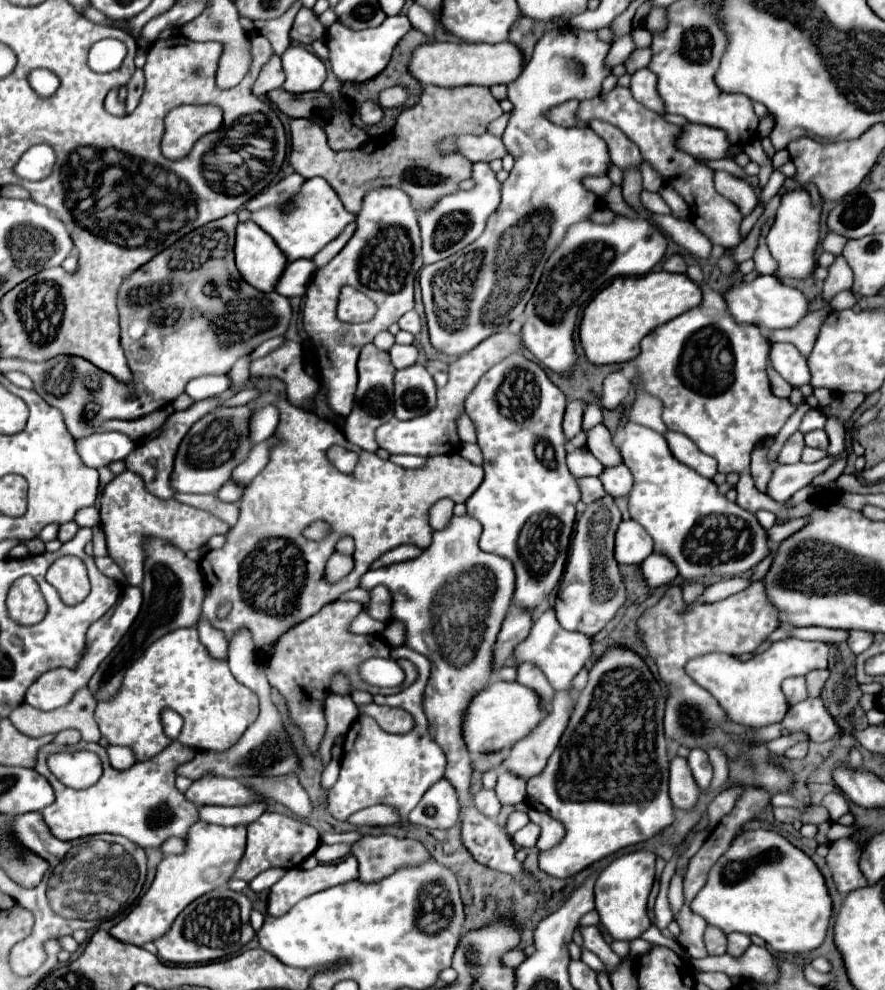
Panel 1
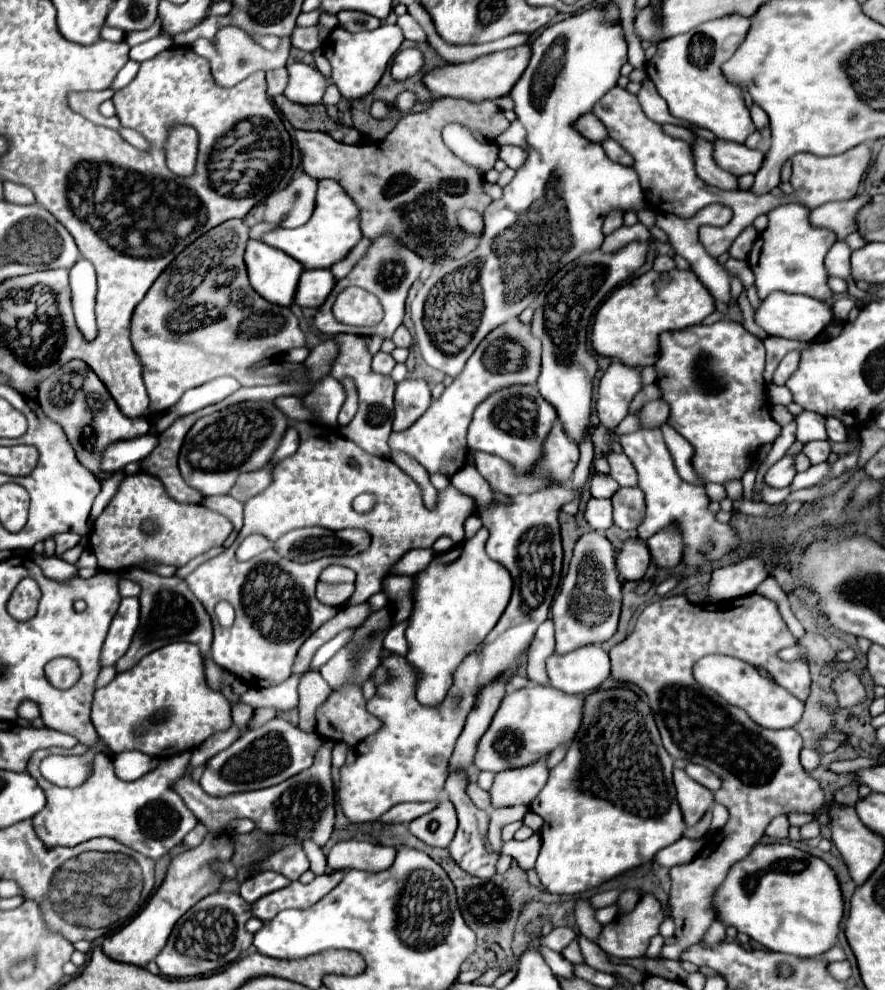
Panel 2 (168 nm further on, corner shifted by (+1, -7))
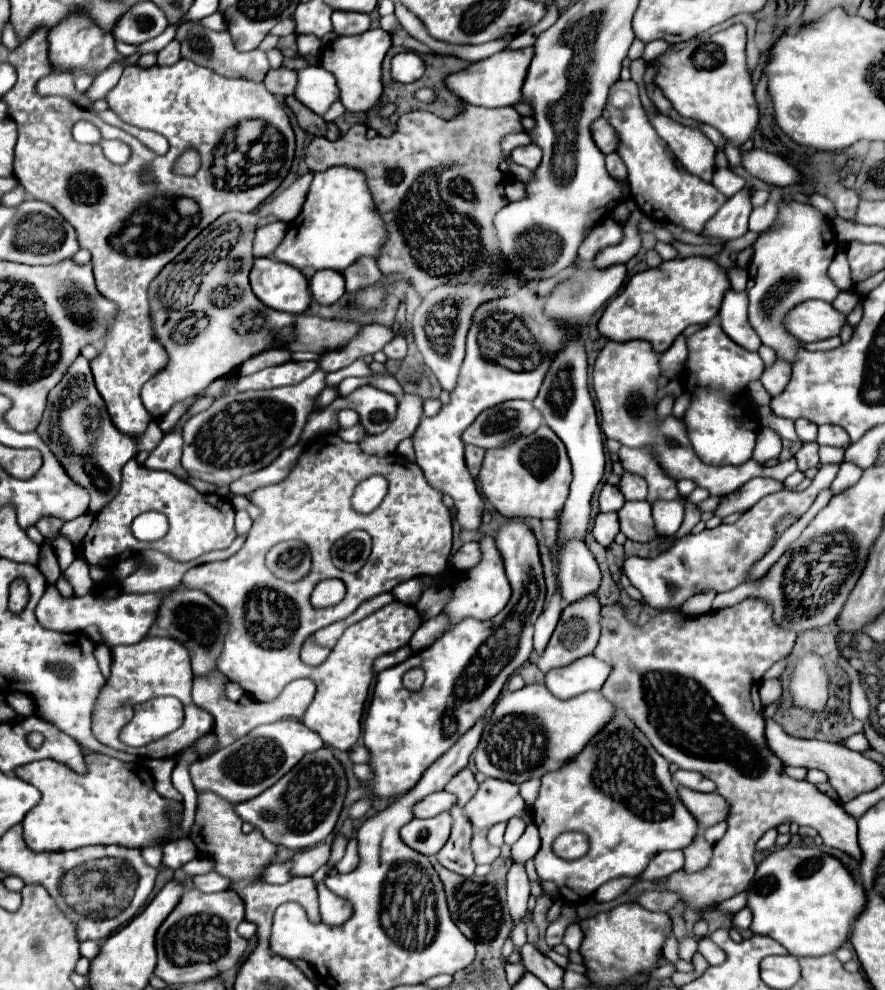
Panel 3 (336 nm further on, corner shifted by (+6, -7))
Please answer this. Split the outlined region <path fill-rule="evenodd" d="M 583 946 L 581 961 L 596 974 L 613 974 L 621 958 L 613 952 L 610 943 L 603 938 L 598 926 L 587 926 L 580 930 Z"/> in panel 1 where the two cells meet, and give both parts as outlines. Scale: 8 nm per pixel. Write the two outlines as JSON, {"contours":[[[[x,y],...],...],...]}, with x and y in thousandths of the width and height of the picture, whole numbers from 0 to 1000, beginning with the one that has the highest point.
{"contours":[[[[663,935],[658,937],[655,941],[660,951],[658,958],[672,963],[684,973],[687,984],[693,984],[703,969],[693,962],[688,956],[689,953],[681,947],[676,935]]],[[[658,958],[656,971],[670,979],[673,984],[687,984],[684,973],[672,963],[669,963],[669,961]]]]}

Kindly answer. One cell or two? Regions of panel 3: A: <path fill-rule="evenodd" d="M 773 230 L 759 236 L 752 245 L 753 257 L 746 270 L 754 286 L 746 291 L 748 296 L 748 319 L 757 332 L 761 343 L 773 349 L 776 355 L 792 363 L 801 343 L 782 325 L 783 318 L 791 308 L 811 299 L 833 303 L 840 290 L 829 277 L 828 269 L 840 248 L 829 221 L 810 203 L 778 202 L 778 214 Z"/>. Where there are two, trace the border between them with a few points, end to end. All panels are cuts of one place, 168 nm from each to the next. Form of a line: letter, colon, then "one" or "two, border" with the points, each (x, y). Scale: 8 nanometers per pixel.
A: one

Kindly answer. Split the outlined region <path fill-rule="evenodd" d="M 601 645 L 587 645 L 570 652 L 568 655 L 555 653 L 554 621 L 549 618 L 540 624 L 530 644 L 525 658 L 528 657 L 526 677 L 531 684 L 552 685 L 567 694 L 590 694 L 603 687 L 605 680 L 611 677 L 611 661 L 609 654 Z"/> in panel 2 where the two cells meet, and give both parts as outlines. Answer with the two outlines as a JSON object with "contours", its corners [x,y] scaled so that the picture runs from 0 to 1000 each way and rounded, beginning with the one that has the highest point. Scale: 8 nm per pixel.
{"contours":[[[[620,624],[610,630],[593,661],[593,665],[597,664],[597,679],[593,678],[593,681],[600,691],[620,692],[617,669],[625,660],[627,660],[627,633],[626,627]]],[[[663,652],[642,662],[625,660],[617,669],[620,692],[641,701],[667,701],[690,684],[688,661],[679,652]]]]}

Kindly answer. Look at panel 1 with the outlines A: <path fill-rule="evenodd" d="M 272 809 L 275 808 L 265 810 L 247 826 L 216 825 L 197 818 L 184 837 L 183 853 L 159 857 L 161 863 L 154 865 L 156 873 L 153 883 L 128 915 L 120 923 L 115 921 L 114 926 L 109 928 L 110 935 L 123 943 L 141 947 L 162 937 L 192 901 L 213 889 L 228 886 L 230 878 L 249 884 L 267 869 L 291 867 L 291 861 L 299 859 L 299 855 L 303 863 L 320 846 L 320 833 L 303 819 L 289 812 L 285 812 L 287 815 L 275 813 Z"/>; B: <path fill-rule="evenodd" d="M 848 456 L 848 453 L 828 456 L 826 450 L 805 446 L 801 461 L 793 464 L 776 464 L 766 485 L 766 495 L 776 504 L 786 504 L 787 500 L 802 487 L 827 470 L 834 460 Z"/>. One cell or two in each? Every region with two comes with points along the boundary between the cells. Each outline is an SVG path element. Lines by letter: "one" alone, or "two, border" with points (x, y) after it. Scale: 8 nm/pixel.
A: two, border (246, 826), (244, 852), (232, 872), (232, 877)
B: two, border (828, 456), (810, 463), (800, 461)

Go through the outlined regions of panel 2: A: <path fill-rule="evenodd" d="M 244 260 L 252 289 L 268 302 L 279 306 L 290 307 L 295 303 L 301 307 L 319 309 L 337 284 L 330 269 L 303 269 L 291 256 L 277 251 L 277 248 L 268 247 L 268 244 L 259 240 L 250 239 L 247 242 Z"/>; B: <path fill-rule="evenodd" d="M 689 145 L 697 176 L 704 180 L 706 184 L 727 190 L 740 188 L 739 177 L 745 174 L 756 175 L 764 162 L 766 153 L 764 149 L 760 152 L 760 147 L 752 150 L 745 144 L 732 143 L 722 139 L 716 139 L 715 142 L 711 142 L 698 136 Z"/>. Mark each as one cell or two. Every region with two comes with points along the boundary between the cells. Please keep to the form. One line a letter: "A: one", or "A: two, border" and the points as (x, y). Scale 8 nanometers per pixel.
A: two, border (303, 269), (294, 294), (295, 302)
B: two, border (713, 142), (713, 159), (723, 169), (730, 171), (738, 177)

